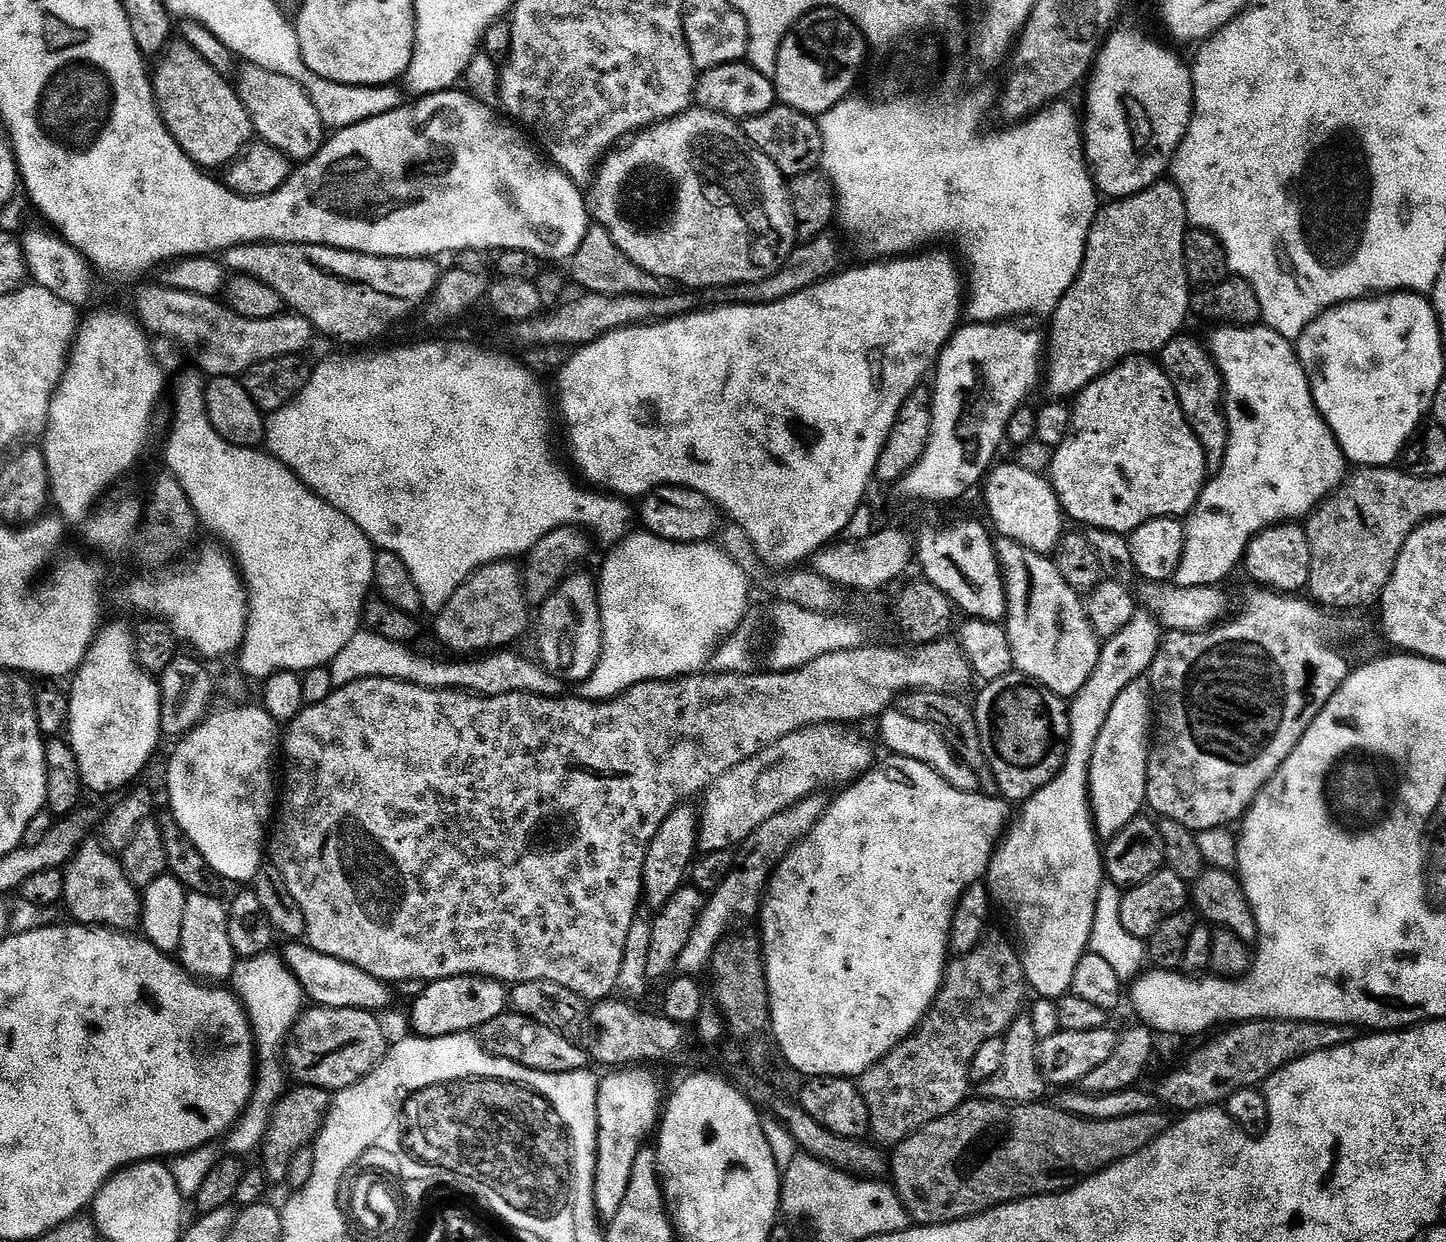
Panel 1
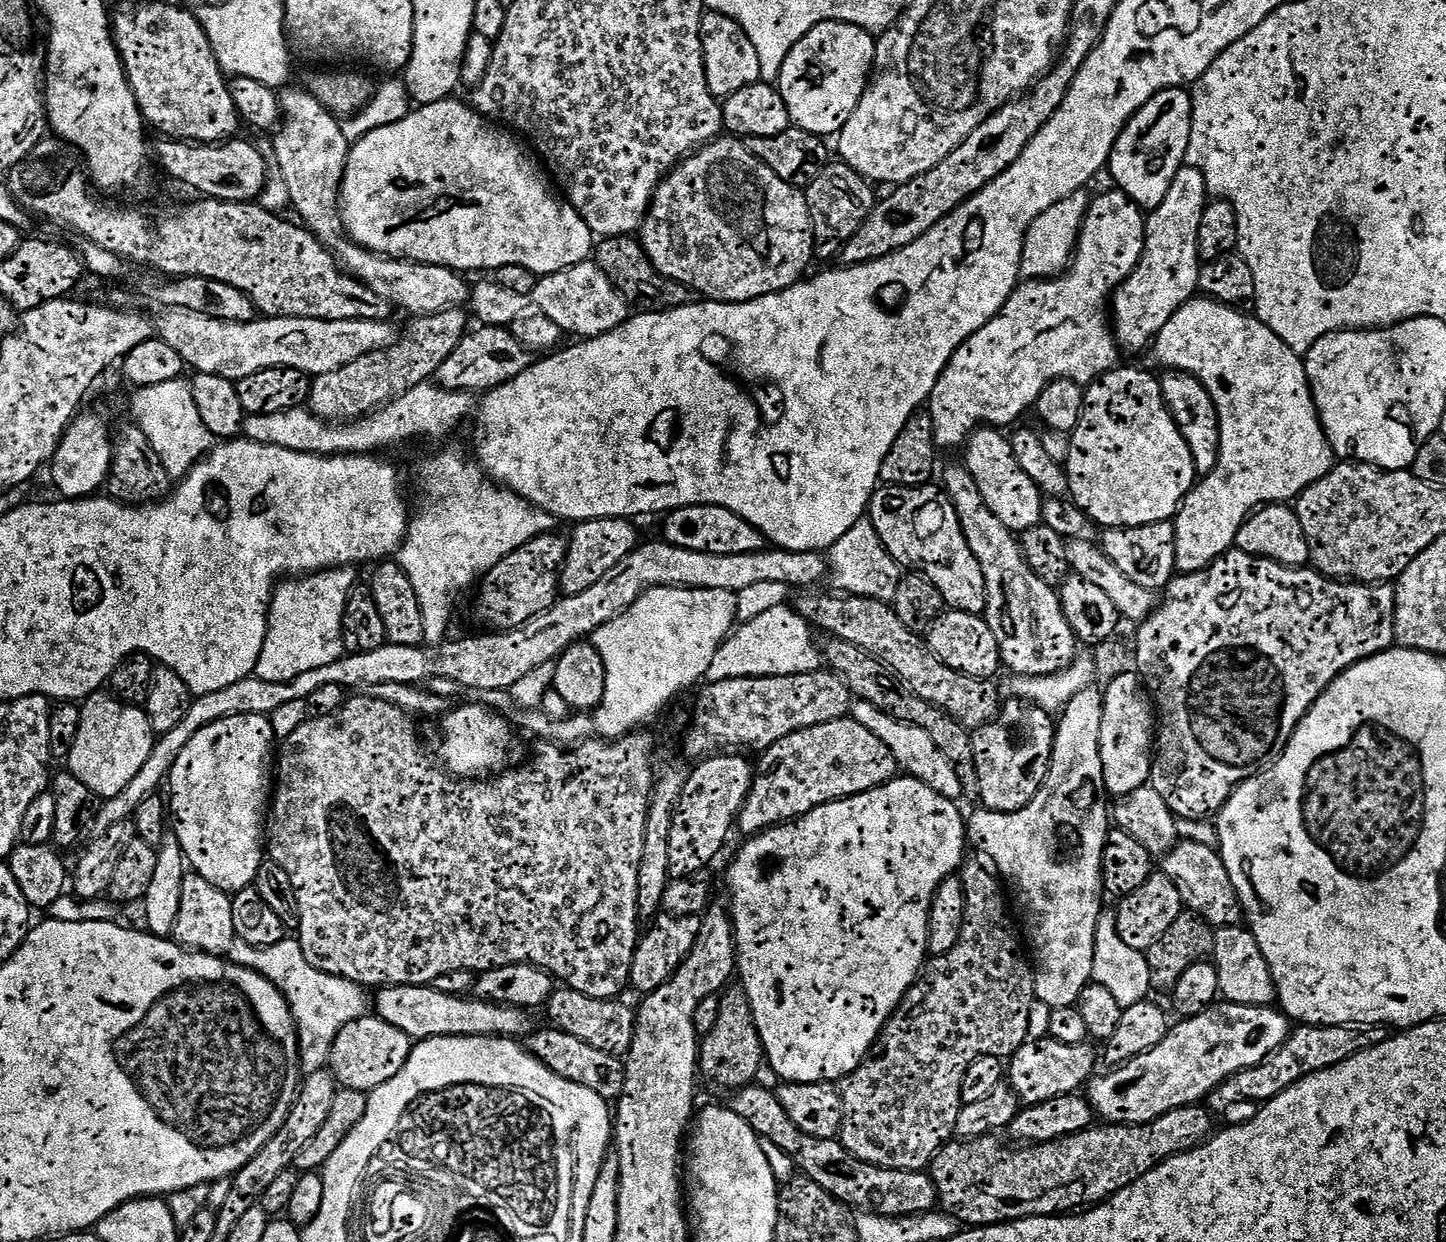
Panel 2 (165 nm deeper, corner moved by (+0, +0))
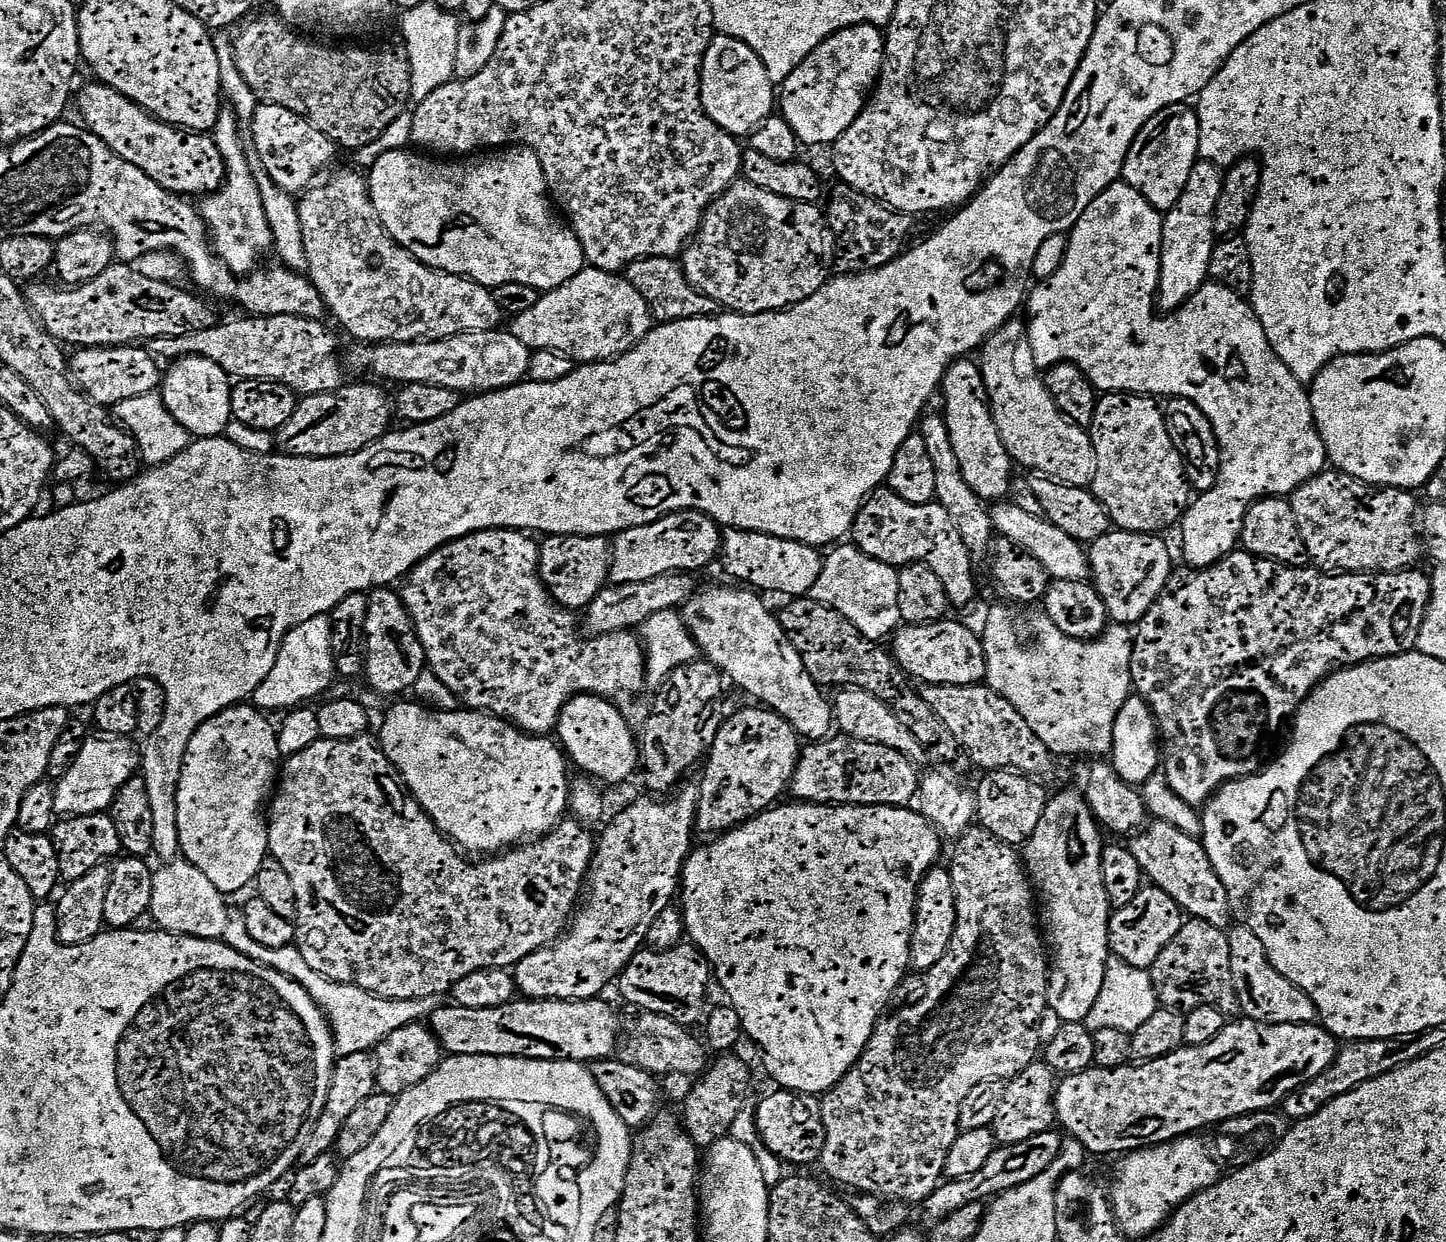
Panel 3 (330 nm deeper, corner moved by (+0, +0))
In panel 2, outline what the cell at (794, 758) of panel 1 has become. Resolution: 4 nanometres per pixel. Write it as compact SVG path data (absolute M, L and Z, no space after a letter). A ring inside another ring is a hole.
M845 718L810 726L782 738L763 753L754 768L752 788L738 813L738 828L751 838L757 832L805 816L823 804L857 796L897 779L894 754L866 726Z

